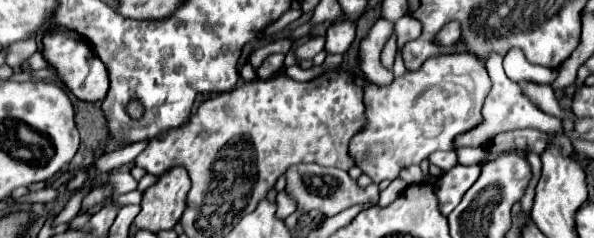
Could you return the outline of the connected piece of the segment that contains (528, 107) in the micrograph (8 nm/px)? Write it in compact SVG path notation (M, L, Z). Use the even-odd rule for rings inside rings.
M490 56L488 62L486 62L486 68L488 68L488 76L492 80L492 88L486 96L486 102L482 106L482 122L456 136L454 138L454 148L464 148L464 146L488 146L496 134L502 134L502 132L510 132L510 130L518 130L518 128L536 128L540 132L548 132L548 134L564 134L564 128L562 128L562 120L552 116L552 114L546 114L542 112L522 90L516 82L510 82L504 74L504 68L502 68L502 58L500 56Z

